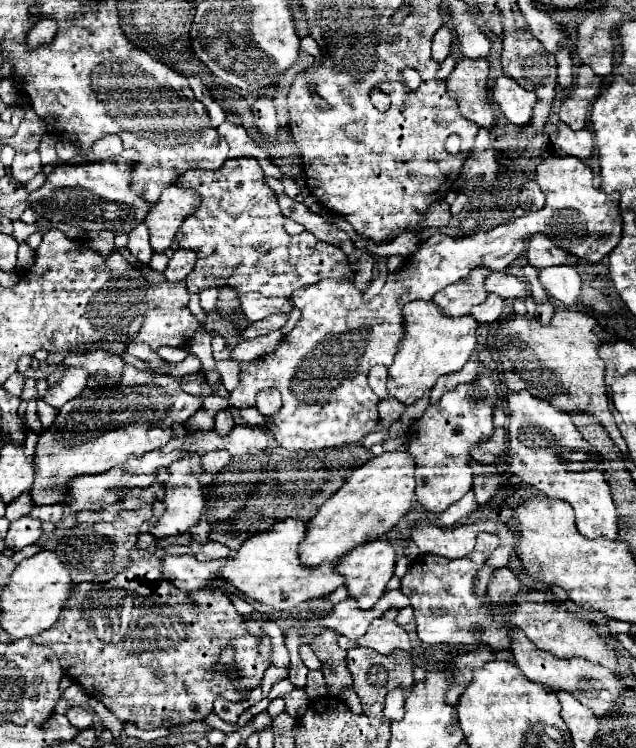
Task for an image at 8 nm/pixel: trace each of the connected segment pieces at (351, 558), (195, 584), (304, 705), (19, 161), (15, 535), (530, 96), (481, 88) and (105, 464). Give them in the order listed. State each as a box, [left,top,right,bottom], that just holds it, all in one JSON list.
[[336,540,396,608],[164,554,230,590],[284,688,310,718],[10,154,42,184],[6,516,42,552],[492,76,538,124],[446,58,496,130],[30,366,202,506]]

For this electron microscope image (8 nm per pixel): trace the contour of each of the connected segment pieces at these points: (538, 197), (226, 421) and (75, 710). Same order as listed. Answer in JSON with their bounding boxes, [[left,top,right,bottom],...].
[[520,180,544,212],[214,410,236,436],[66,706,94,730]]

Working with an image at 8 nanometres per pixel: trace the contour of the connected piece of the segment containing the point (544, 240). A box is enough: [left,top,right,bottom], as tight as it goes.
[526,236,570,268]

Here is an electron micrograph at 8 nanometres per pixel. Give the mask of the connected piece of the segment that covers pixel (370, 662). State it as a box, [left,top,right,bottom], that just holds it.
[346,646,414,718]

